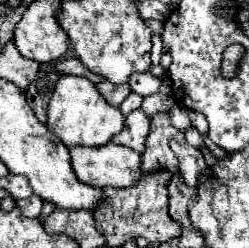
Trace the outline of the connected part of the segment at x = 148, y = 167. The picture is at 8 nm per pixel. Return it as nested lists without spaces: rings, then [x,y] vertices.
[[[156,114],[152,118],[152,130],[146,140],[146,150],[142,152],[142,172],[144,174],[168,170],[174,176],[174,172],[178,172],[178,160],[174,152],[170,150],[172,140],[176,140],[178,144],[186,142],[184,134],[170,124],[170,116]]]

